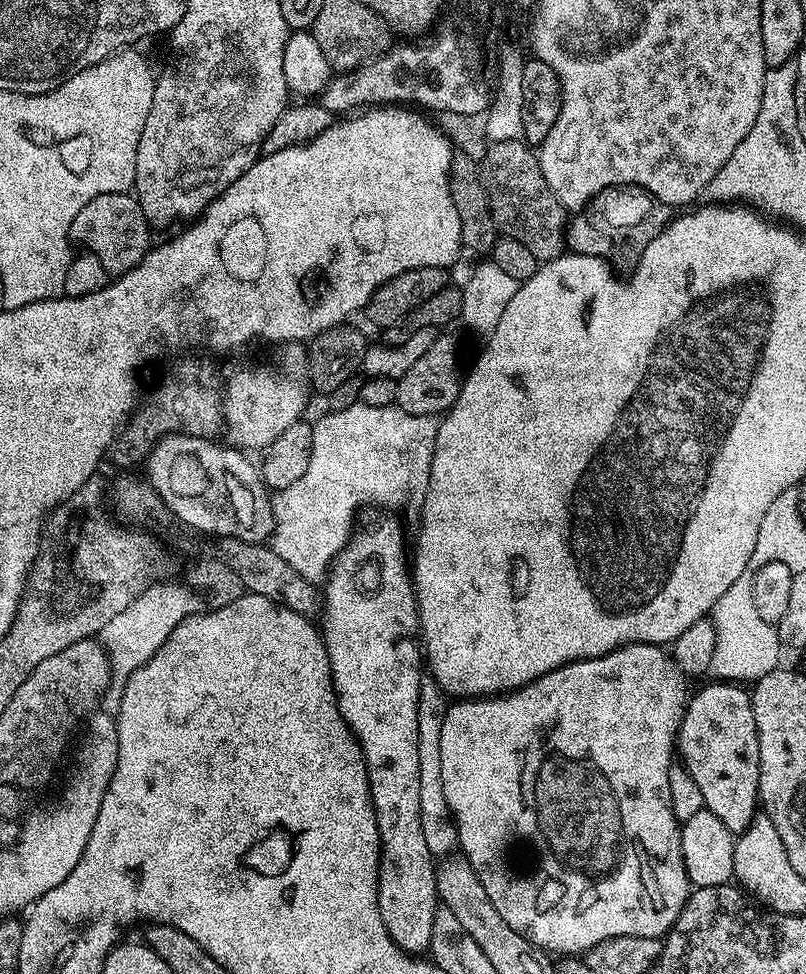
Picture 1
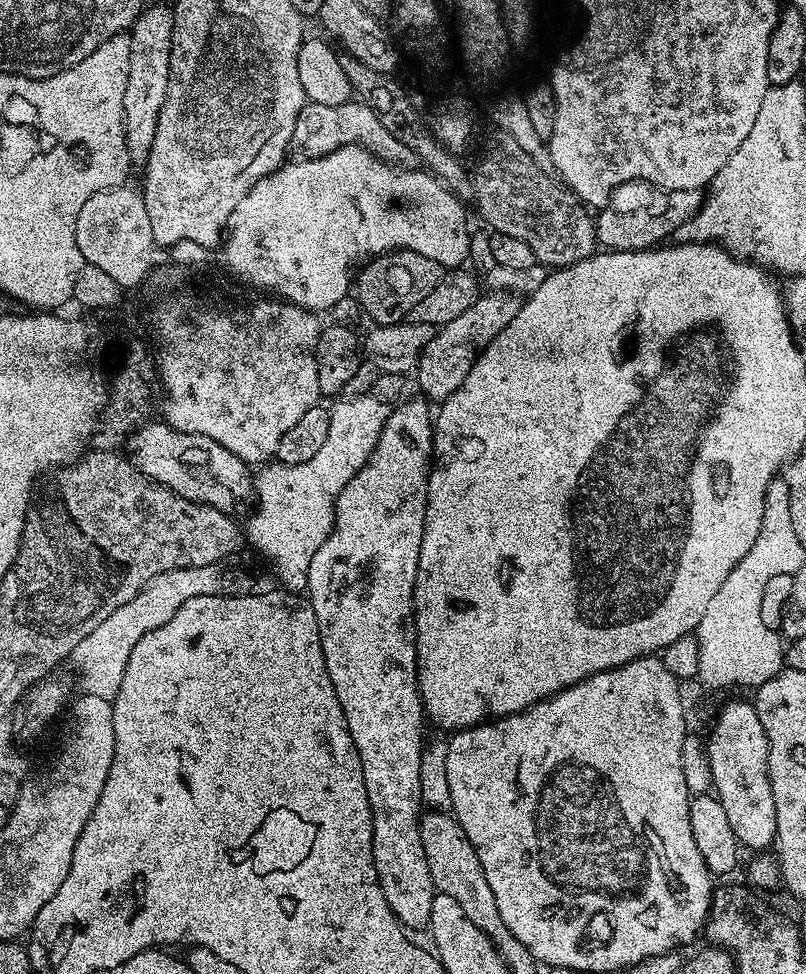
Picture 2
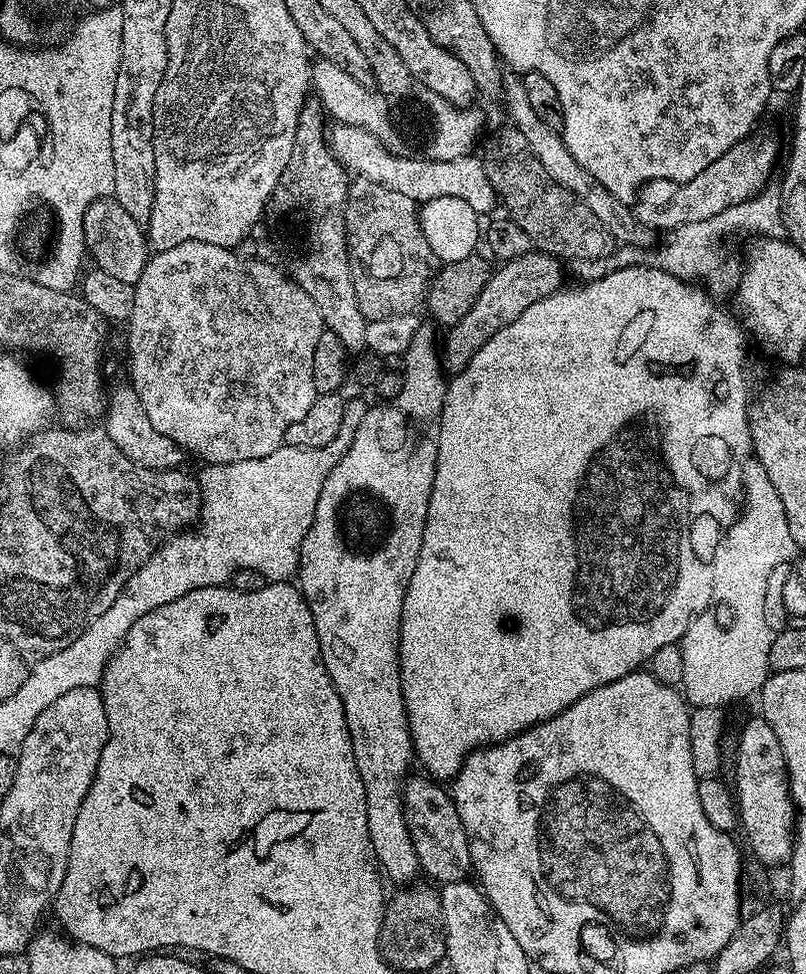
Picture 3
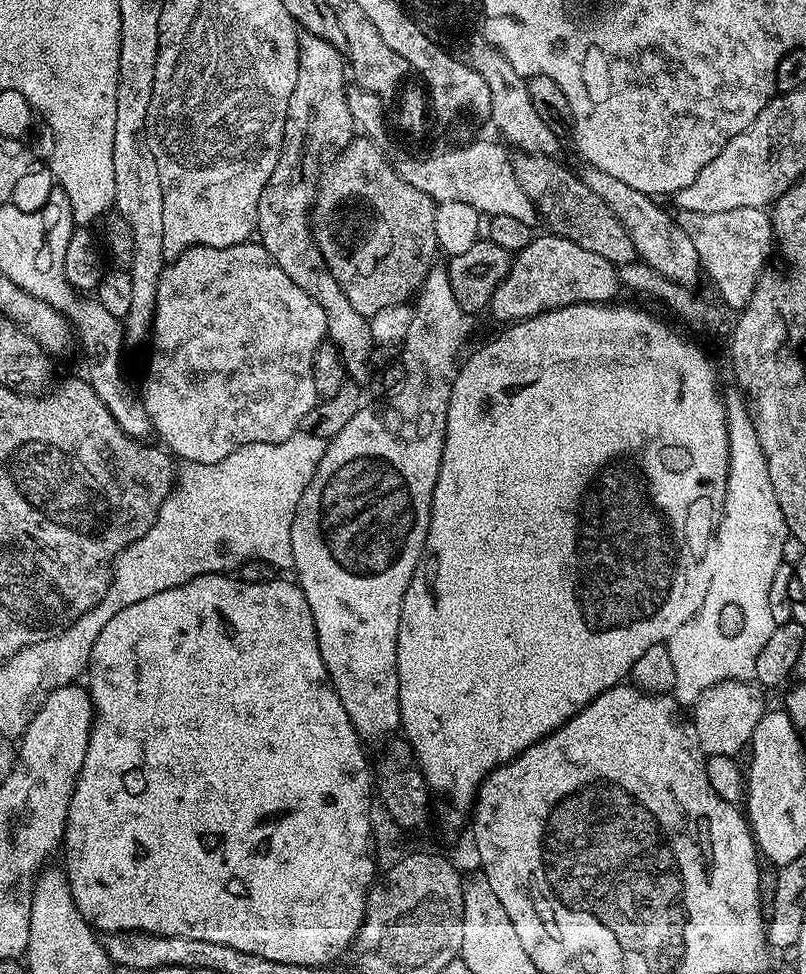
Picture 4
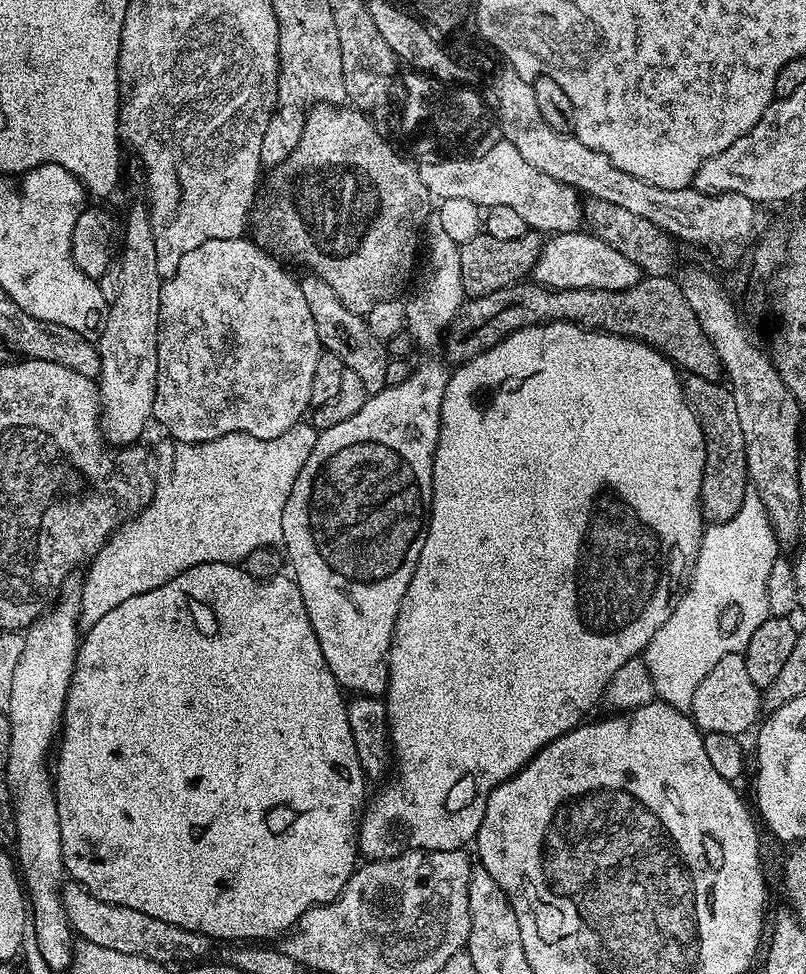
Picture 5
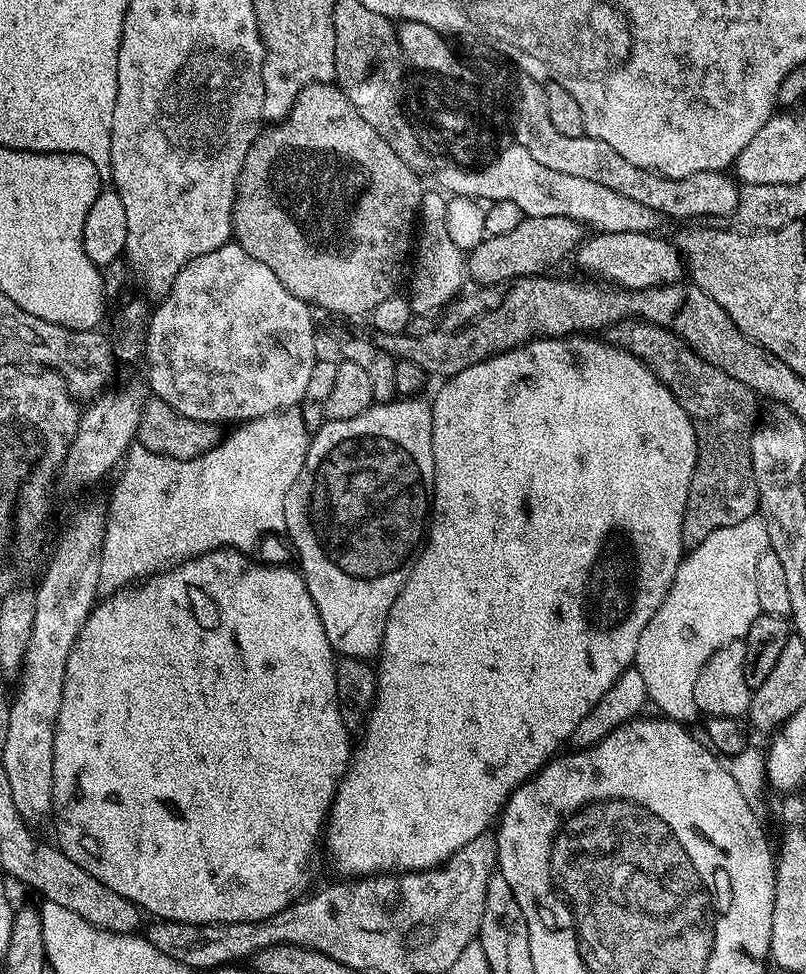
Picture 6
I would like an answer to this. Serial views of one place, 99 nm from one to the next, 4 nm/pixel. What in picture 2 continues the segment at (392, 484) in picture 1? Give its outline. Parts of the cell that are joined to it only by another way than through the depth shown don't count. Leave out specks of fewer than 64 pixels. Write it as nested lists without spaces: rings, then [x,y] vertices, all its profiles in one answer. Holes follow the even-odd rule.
[[[370,394],[367,396],[344,396],[343,398],[337,399],[335,403],[333,404],[336,404],[336,405],[334,406],[331,405],[331,407],[328,408],[328,417],[330,418],[330,430],[326,434],[326,442],[322,442],[322,447],[320,447],[320,449],[318,449],[318,451],[314,453],[314,458],[310,458],[310,462],[298,462],[297,464],[282,464],[279,462],[272,462],[272,463],[269,463],[267,466],[264,466],[264,467],[269,466],[269,468],[262,469],[260,473],[257,471],[254,476],[254,505],[256,504],[256,513],[254,513],[253,516],[249,518],[248,528],[246,524],[247,543],[250,545],[250,548],[252,544],[252,548],[254,551],[261,552],[261,554],[264,555],[265,558],[268,559],[270,563],[272,563],[272,568],[274,571],[276,571],[277,578],[280,579],[282,583],[284,583],[281,585],[283,585],[283,587],[287,589],[287,591],[294,592],[297,594],[303,593],[305,589],[307,589],[308,571],[310,570],[310,558],[314,558],[314,553],[315,551],[318,550],[318,546],[322,546],[322,542],[326,542],[326,538],[330,534],[330,530],[332,529],[332,523],[334,522],[334,514],[336,513],[336,499],[338,498],[338,494],[342,494],[342,490],[346,486],[346,482],[350,482],[350,478],[354,478],[354,474],[356,473],[356,471],[364,467],[365,464],[367,464],[368,459],[372,456],[372,451],[374,451],[376,448],[376,443],[378,442],[378,438],[382,434],[382,430],[384,429],[384,423],[386,422],[386,418],[388,417],[388,414],[390,411],[389,405],[383,404],[382,402],[378,402],[378,398],[374,398]]]

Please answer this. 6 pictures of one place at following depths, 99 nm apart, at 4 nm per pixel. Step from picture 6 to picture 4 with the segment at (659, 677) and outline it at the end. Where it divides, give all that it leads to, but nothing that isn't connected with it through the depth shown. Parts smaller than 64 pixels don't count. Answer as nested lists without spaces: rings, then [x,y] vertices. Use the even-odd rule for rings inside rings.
[[[739,391],[726,396],[728,413],[728,477],[726,494],[722,505],[724,517],[716,524],[716,545],[712,552],[720,556],[710,567],[706,598],[696,614],[678,626],[675,634],[666,643],[670,652],[670,663],[674,666],[674,686],[671,695],[677,704],[691,706],[710,686],[723,680],[751,681],[756,674],[758,654],[762,646],[776,629],[774,614],[770,614],[770,582],[778,566],[785,563],[784,543],[789,543],[790,533],[782,518],[782,506],[778,506],[778,494],[770,486],[770,470],[762,446],[752,425],[749,405]]]

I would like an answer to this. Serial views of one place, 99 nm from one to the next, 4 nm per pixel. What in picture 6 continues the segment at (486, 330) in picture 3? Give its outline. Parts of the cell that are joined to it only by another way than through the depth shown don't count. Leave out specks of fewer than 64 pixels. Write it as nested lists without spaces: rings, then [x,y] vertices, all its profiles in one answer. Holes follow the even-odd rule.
[[[614,231],[591,236],[577,248],[574,260],[586,271],[603,275],[619,287],[661,288],[663,284],[677,283],[685,275],[686,268],[676,246],[670,240],[663,240],[660,234]]]

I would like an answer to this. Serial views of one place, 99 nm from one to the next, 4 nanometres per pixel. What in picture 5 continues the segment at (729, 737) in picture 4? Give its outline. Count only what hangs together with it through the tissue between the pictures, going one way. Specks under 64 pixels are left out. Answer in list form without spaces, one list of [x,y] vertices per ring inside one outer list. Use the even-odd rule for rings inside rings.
[[[738,652],[726,654],[726,658],[722,658],[722,662],[718,662],[718,666],[714,666],[714,670],[710,670],[710,674],[702,678],[702,682],[698,682],[698,690],[694,690],[690,709],[690,715],[701,733],[730,734],[737,738],[743,737],[743,732],[752,723],[757,723],[761,712],[761,689],[750,682],[750,674],[746,674],[746,662]]]

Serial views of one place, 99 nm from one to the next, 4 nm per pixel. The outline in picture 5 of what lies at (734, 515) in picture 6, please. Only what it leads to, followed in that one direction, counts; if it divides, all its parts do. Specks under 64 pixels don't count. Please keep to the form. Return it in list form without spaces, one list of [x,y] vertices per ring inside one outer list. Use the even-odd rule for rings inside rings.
[[[689,375],[683,385],[684,396],[696,413],[706,442],[706,466],[700,491],[700,509],[704,512],[705,521],[721,524],[738,514],[742,502],[750,494],[744,435],[742,426],[738,423],[738,406],[731,391],[723,383]]]

